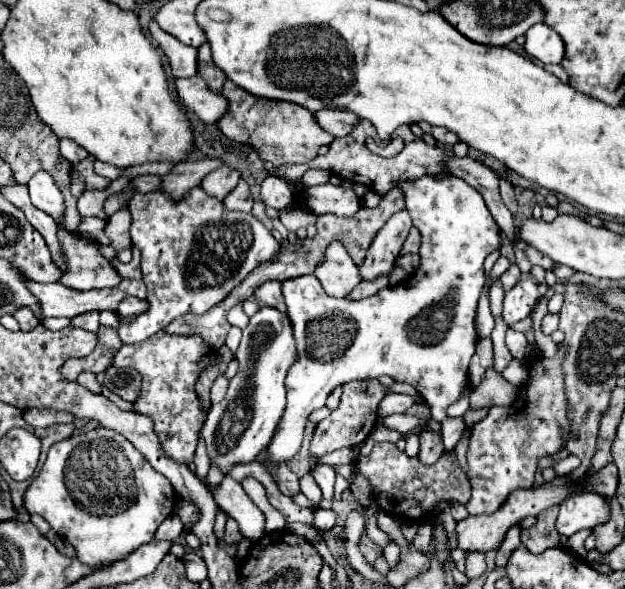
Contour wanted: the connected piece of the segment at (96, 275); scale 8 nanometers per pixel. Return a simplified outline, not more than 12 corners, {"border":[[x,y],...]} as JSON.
{"border":[[58,230],[68,258],[60,282],[74,290],[120,284],[100,244]]}

